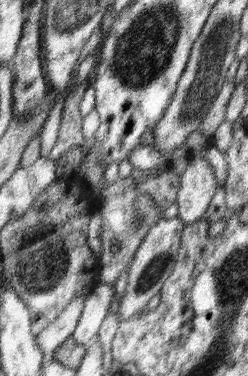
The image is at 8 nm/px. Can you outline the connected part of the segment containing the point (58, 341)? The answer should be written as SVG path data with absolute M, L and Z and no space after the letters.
M79 295L73 299L52 323L36 334L35 340L45 356L53 356L57 346L61 347L62 342L73 334L86 297Z

